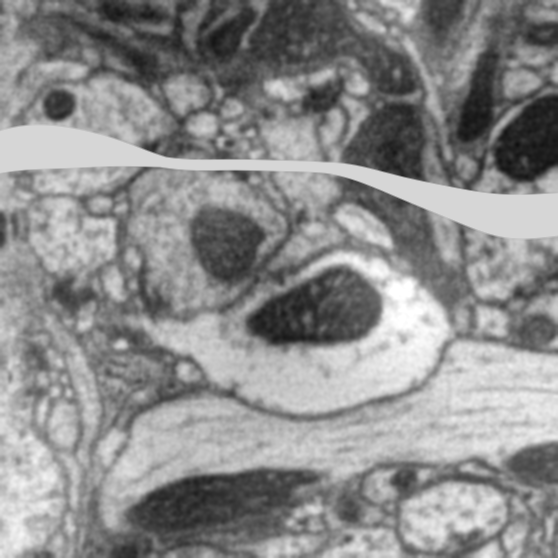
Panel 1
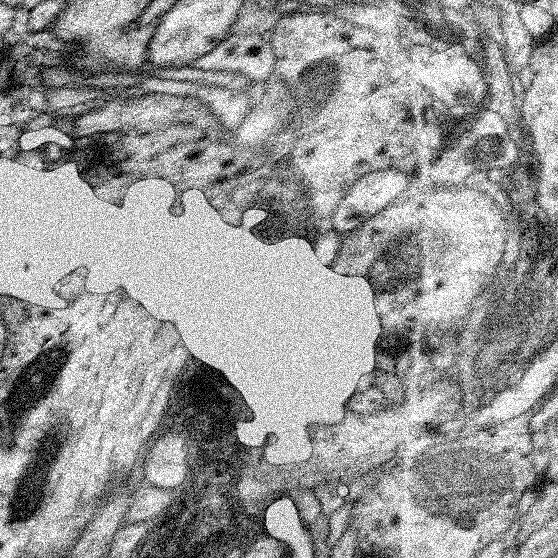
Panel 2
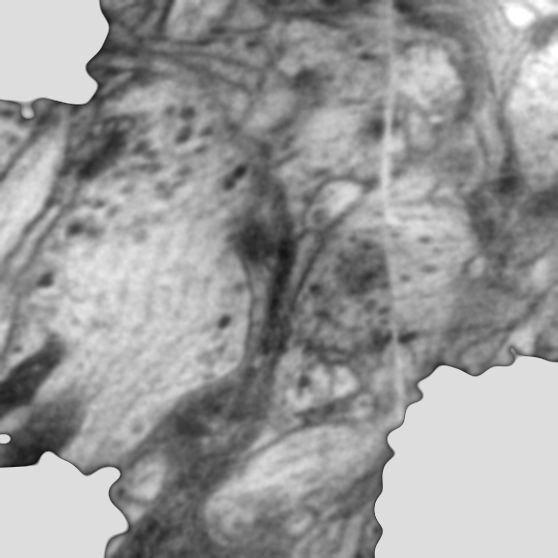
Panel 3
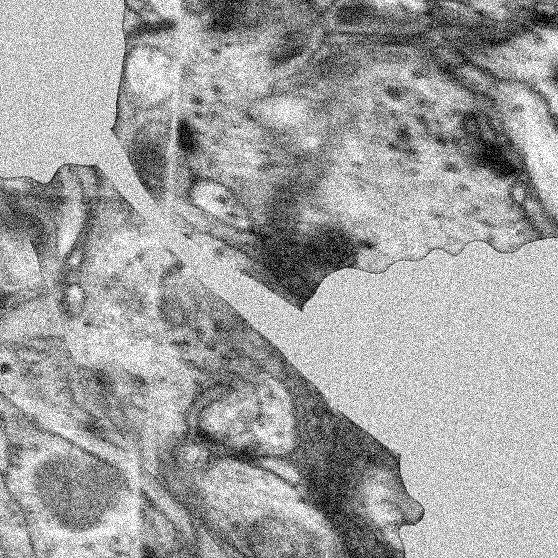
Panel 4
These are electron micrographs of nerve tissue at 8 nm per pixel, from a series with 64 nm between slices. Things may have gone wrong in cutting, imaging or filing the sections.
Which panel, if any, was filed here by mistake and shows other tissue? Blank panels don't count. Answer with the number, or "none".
1

